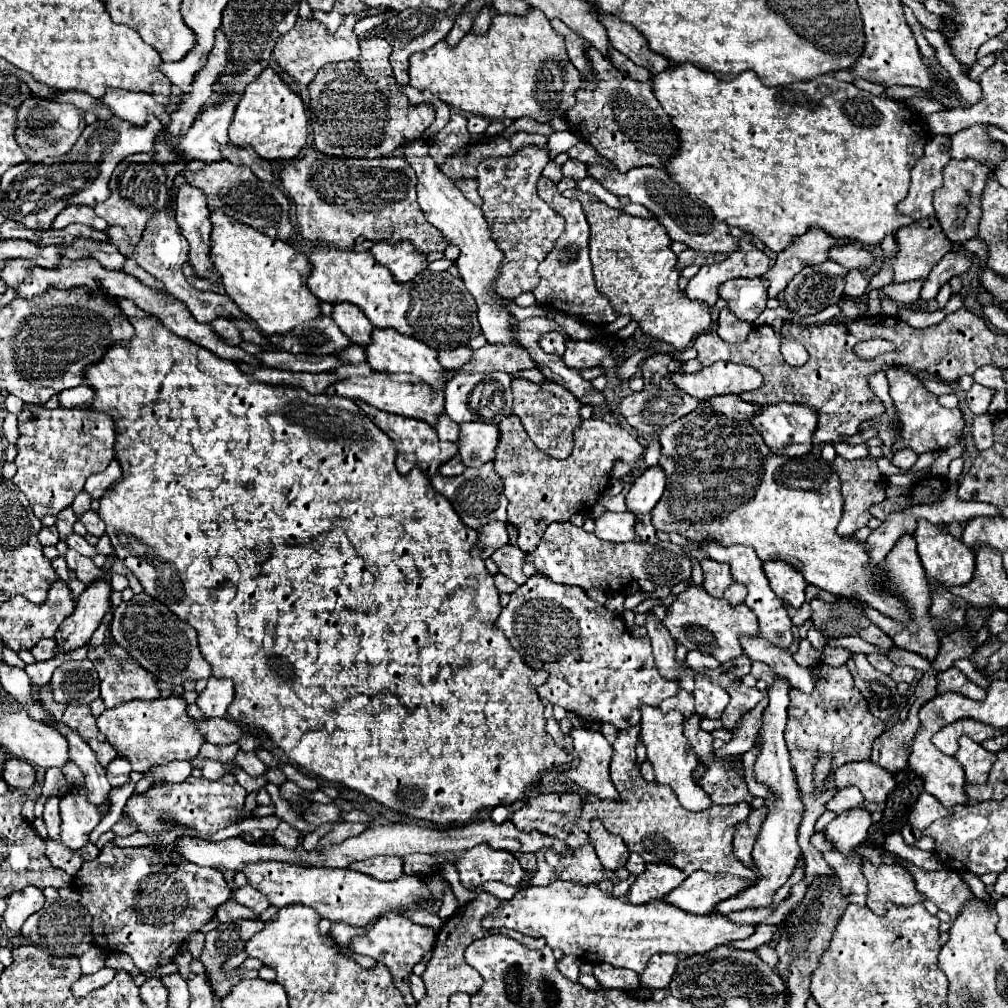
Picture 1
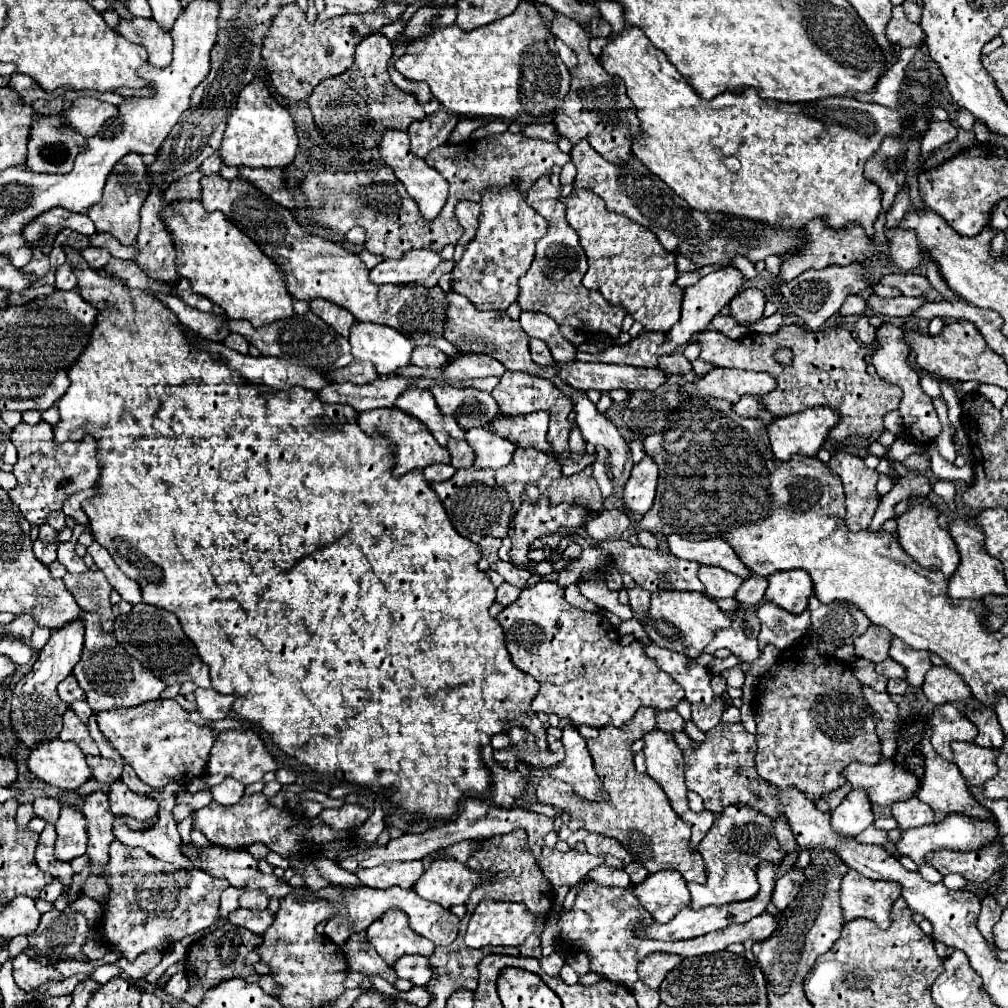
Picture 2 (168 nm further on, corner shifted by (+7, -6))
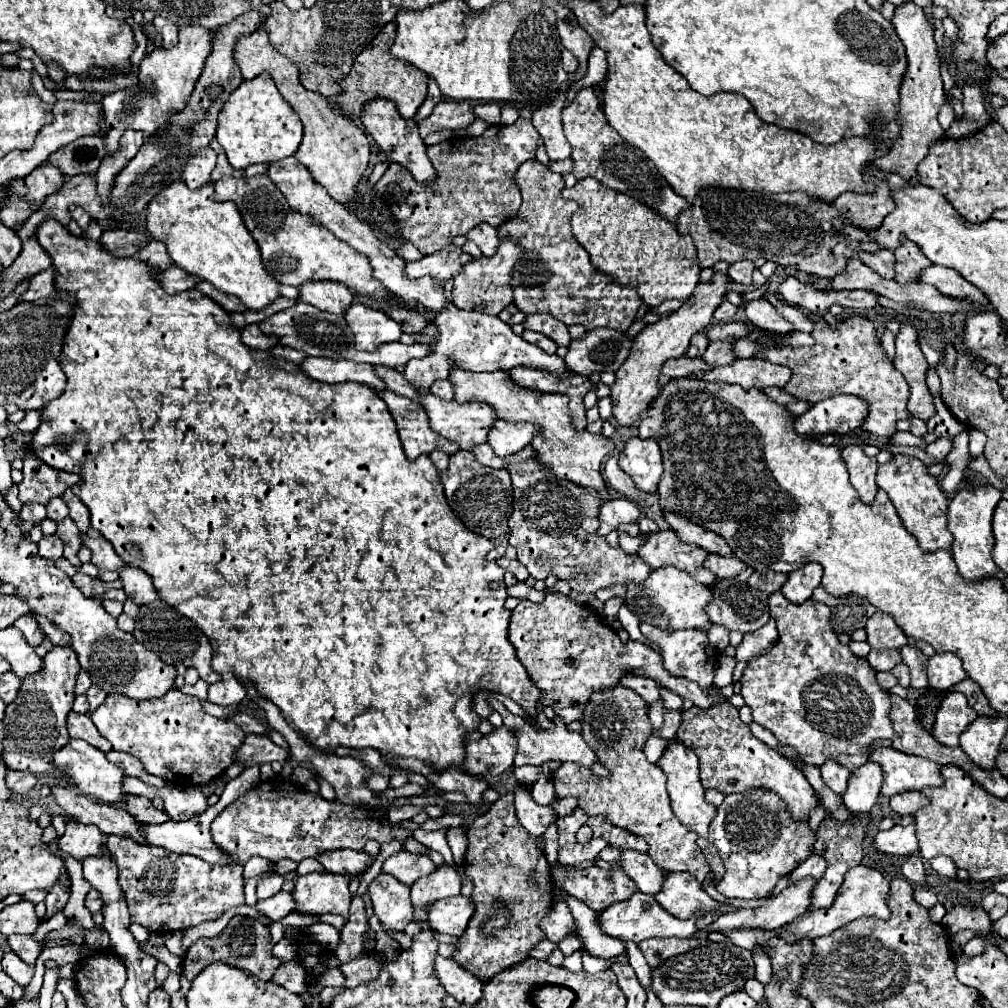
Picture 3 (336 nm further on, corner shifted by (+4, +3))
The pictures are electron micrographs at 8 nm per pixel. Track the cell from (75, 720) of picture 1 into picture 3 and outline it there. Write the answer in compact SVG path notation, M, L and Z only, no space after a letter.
M71 711L67 717L67 729L69 729L71 739L83 739L103 753L111 751L111 743L107 743L107 739L103 739L99 731L95 731L95 725L91 723L89 715L79 715Z

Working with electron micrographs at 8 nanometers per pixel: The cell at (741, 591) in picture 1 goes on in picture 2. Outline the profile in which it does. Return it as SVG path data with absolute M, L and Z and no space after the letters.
M752 576L750 580L744 580L742 586L736 592L736 600L740 604L758 604L764 600L764 588L768 588L768 582L760 576Z

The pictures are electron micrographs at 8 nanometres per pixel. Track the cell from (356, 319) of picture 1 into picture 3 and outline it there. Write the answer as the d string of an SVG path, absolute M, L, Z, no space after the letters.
M311 281L299 287L299 299L321 311L343 315L345 309L355 301L351 291L343 283L335 281Z

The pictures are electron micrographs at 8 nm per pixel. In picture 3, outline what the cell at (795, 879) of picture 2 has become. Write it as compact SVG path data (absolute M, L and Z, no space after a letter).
M813 853L807 861L803 861L791 875L789 875L789 881L799 881L799 879L805 879L805 877L815 877L819 879L827 869L827 861L825 857L821 857L819 853Z

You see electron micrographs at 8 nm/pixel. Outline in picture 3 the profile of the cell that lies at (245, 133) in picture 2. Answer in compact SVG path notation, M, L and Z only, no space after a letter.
M263 73L251 81L243 81L235 93L231 93L229 101L219 113L215 137L225 149L231 167L241 171L253 163L273 163L295 155L301 145L303 127L297 113L293 113L289 103L277 91L271 77Z

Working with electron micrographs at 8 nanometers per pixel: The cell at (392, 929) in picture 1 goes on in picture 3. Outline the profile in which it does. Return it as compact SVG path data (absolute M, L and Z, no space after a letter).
M381 873L369 883L367 891L373 903L373 911L385 927L403 931L405 925L413 921L409 887L399 883L393 875Z

